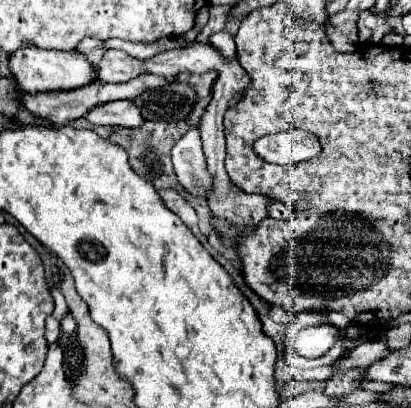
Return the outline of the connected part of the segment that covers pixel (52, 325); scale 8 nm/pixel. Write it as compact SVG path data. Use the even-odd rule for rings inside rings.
M46 318L46 340L48 344L58 342L60 336L60 322L56 318Z

